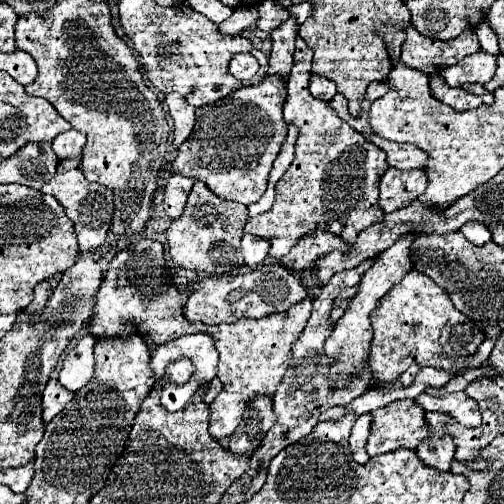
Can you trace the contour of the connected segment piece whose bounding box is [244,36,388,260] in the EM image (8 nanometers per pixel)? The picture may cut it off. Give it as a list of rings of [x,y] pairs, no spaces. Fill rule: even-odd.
[[[298,36],[294,50],[294,66],[288,76],[288,98],[284,104],[284,120],[300,128],[296,142],[296,158],[280,178],[272,208],[256,218],[248,218],[244,232],[264,238],[270,244],[270,256],[280,260],[306,234],[316,228],[328,228],[352,244],[364,228],[382,218],[378,206],[378,180],[386,172],[386,154],[350,128],[328,108],[328,102],[316,100],[308,92],[312,50]]]

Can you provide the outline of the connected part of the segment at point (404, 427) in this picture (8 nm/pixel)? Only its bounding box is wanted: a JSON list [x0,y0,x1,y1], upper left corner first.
[368,400,428,456]

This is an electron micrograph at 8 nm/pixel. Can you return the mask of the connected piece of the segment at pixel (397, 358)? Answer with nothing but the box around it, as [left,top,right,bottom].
[370,270,484,382]

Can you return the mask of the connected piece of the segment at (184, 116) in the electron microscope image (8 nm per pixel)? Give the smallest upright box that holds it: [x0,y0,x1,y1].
[164,94,194,148]

